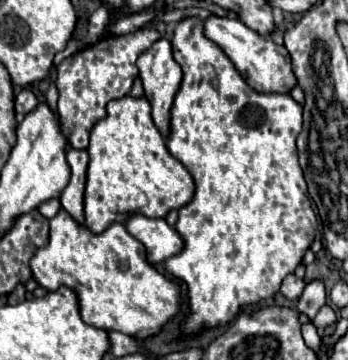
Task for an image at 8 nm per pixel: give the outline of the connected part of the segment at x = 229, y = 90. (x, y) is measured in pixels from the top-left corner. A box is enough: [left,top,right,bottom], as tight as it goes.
[164,17,316,337]

